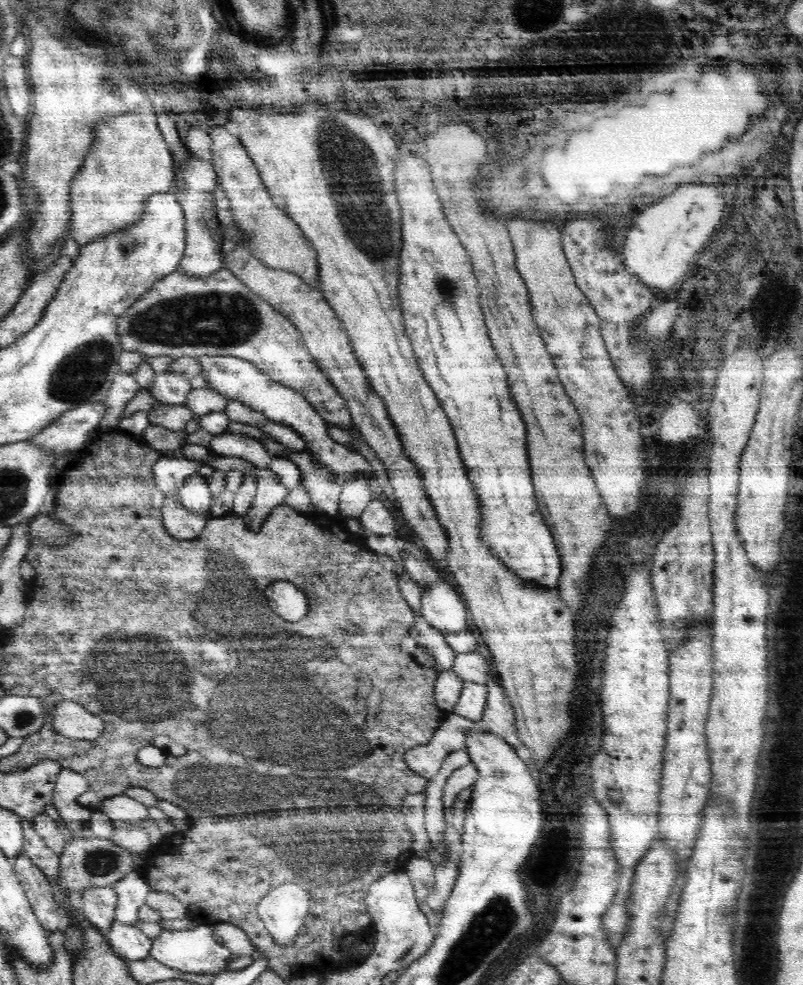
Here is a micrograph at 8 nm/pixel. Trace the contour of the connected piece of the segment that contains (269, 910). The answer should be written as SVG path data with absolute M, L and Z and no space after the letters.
M284 882L264 896L257 905L257 914L261 917L268 933L272 935L274 943L282 946L293 943L299 928L309 916L309 902L309 893L292 882Z

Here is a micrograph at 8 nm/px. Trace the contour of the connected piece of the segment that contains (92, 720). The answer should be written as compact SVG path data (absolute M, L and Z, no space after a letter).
M63 701L55 707L52 727L64 738L93 742L102 736L105 723L76 702Z

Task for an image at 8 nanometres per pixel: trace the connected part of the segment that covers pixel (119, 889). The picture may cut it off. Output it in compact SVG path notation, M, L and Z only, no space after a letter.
M138 872L130 873L116 881L113 889L117 894L115 919L126 924L138 922L138 910L146 905L150 887Z

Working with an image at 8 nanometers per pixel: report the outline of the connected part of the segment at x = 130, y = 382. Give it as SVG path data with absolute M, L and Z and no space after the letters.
M118 372L116 374L108 396L104 403L106 404L106 414L98 423L99 431L117 430L122 412L126 404L141 389L133 373Z

